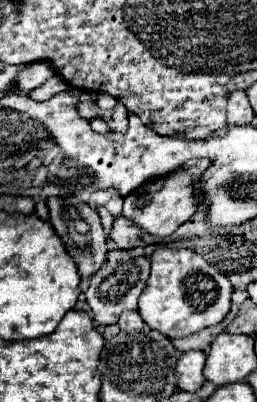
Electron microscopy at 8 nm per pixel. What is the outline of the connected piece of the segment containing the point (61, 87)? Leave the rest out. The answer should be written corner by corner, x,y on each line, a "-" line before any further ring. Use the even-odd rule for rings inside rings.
54,74
50,80
46,80
40,88
36,88
34,92
28,94
28,98
36,100
36,102
44,102
44,100
50,100
50,96
58,94
58,92
64,92
68,88
68,84
62,80
62,76

